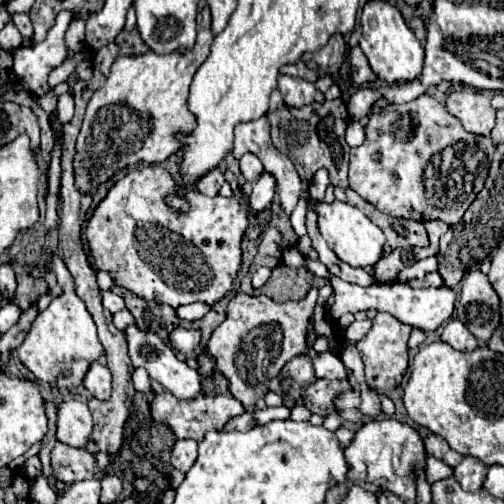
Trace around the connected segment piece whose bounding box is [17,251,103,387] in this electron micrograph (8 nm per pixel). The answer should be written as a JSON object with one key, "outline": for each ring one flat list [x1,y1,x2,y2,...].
{"outline":[[57,251,51,257,58,284,63,284,63,293,51,301,51,305,37,315,23,345,17,349,21,363,41,381,57,387,79,387,91,363,103,355,103,345,97,339,95,323,85,309,83,301,75,293,73,278]]}

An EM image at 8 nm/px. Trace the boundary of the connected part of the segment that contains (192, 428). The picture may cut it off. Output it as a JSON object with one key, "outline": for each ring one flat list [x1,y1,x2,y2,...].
{"outline":[[169,391,161,393,155,397,155,401,151,403,151,415,155,421,159,423,167,423,177,439,195,439,201,441,203,435,207,431,221,431,223,425,231,419,245,413,243,405,239,401,235,401,235,397,231,397,231,393,225,395,199,395,195,399,189,401,181,401,175,395,171,395]]}

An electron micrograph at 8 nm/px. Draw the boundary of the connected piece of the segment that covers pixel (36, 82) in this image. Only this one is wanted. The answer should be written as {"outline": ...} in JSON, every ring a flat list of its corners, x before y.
{"outline":[[61,11,57,15,55,25,49,29,45,41,31,47,25,43,13,53,13,71,23,79,25,87,33,91,37,97,43,97,51,91,47,85,47,77,55,67,59,67,67,59,67,47,63,37,71,19,73,17,69,11]]}

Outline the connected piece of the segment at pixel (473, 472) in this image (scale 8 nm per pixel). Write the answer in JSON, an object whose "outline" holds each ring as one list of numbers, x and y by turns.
{"outline":[[463,457,463,461,453,469,455,479,461,483,461,487,465,491,477,491,483,487,485,475,487,475,487,465,483,461,479,461,477,457]]}

